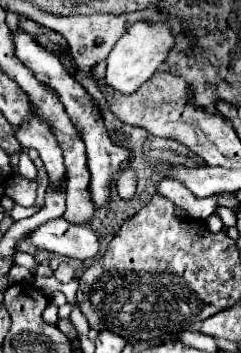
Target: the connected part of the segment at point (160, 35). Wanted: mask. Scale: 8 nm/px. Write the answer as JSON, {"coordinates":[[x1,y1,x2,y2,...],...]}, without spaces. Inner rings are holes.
{"coordinates":[[135,23,113,47,113,51,107,57,107,71,105,71,105,83,111,89,117,89,119,93,131,95,135,93,159,67,159,63,165,61,167,51,175,45,173,33,165,25,149,25,149,23]]}

